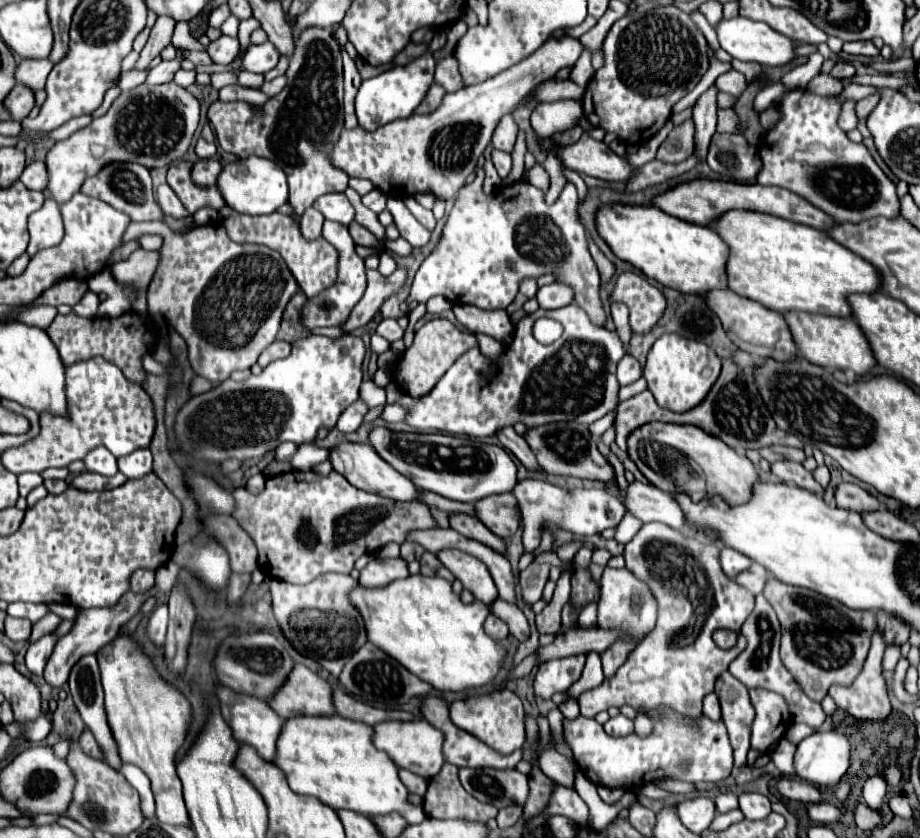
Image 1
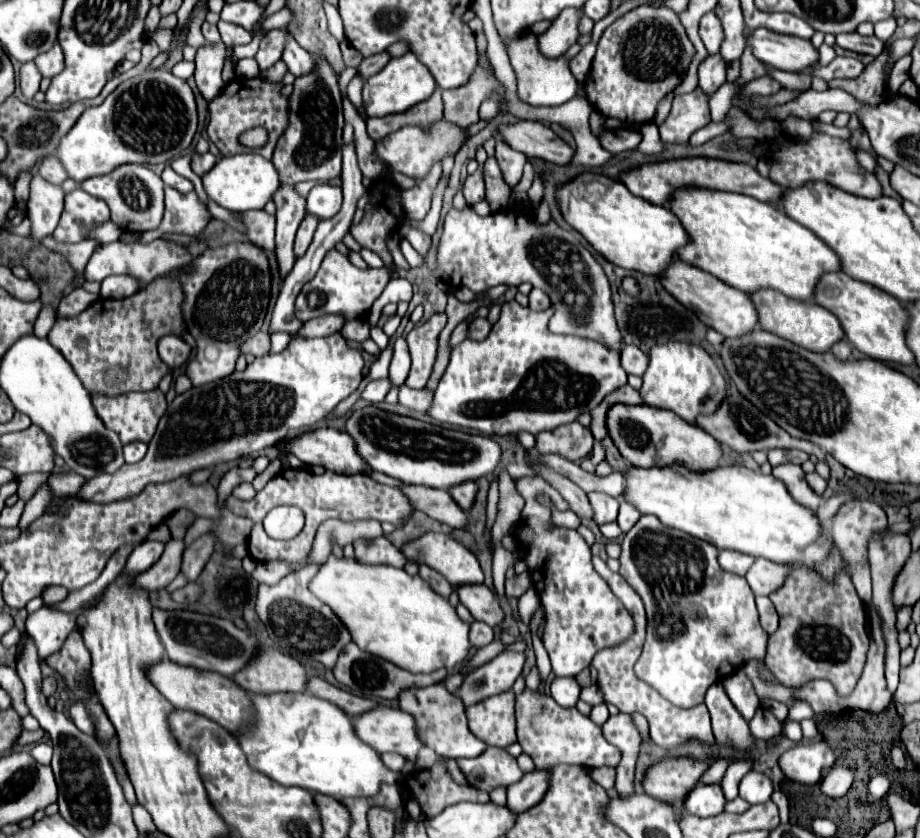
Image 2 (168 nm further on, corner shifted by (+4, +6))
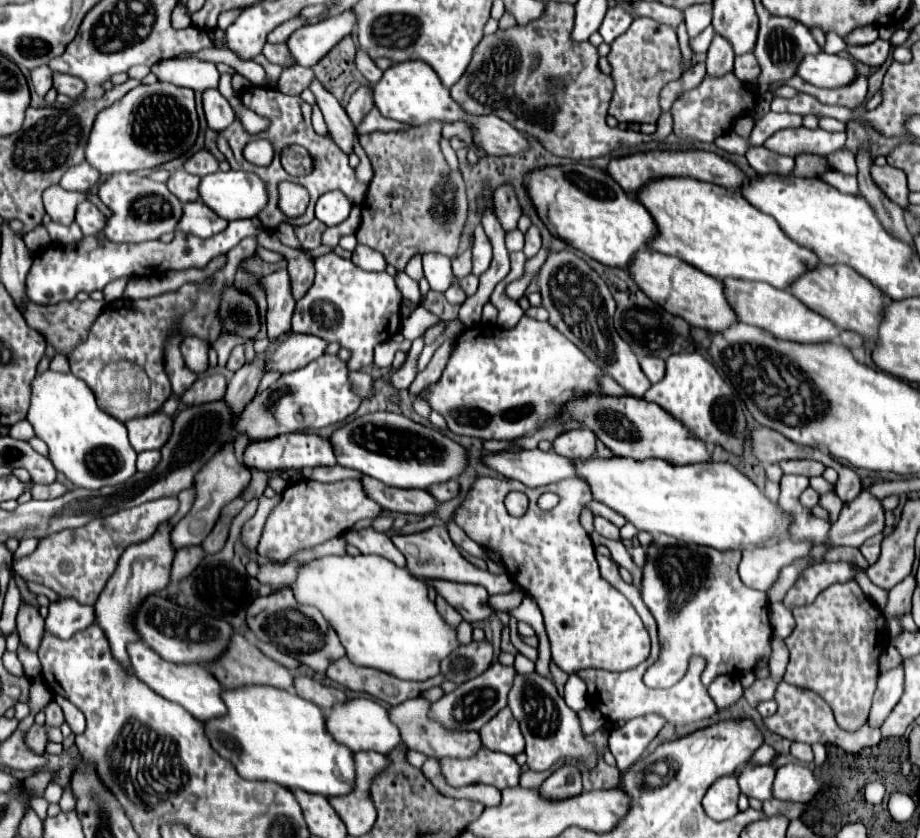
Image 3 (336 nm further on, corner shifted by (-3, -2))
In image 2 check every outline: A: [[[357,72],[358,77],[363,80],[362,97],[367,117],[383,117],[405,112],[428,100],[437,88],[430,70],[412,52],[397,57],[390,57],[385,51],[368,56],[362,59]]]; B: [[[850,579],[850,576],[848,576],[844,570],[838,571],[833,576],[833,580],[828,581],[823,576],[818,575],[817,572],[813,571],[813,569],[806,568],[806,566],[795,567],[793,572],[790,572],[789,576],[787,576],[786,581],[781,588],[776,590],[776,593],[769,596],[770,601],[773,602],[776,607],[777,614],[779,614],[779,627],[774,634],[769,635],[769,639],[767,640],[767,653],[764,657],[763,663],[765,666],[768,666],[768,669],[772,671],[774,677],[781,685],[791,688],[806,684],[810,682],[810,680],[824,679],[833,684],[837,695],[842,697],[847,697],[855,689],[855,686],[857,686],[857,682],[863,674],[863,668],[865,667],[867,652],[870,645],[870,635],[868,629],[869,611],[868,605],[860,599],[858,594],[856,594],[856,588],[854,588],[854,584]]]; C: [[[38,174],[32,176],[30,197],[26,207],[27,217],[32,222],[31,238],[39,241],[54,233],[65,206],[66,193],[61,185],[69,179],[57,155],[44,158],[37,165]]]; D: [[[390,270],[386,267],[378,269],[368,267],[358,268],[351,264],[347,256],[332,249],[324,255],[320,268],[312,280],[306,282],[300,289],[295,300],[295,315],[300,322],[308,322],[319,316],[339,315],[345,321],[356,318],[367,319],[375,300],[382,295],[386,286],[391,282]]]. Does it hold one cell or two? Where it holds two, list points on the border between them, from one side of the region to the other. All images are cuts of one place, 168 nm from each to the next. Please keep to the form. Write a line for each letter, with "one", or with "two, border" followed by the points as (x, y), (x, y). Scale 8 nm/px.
A: two, border (391, 57), (376, 73), (363, 81)
B: one
C: two, border (38, 173), (52, 183), (60, 185)
D: one

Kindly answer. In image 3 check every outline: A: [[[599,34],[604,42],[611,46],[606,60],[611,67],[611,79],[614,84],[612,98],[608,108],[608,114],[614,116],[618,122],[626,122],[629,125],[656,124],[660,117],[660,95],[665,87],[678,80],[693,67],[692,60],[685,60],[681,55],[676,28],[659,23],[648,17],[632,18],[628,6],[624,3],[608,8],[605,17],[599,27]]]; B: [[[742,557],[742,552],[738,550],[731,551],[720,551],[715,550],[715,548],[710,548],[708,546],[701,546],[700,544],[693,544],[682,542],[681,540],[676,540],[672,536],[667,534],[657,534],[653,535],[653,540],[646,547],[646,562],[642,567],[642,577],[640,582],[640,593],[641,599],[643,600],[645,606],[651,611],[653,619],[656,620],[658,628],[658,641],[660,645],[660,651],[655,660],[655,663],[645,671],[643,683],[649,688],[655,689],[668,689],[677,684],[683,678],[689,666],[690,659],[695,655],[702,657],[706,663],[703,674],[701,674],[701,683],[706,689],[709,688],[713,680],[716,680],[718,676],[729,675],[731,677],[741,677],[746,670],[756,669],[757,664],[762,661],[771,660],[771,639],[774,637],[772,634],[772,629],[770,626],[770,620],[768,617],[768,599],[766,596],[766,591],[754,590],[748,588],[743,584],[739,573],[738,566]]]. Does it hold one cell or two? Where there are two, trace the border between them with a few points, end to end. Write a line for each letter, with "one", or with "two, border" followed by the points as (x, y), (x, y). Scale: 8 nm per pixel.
A: two, border (633, 18), (626, 30), (609, 44)
B: one

